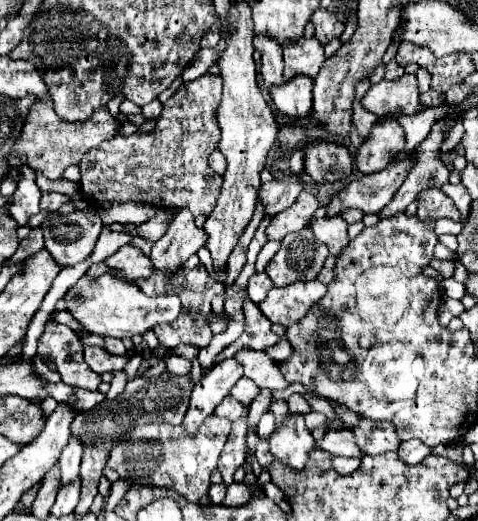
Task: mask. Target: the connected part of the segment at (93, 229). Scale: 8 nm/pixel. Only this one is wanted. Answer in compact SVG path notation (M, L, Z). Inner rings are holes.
M96 209L74 211L68 215L50 213L40 225L46 239L46 249L54 255L60 267L70 267L84 261L96 245L102 221Z

